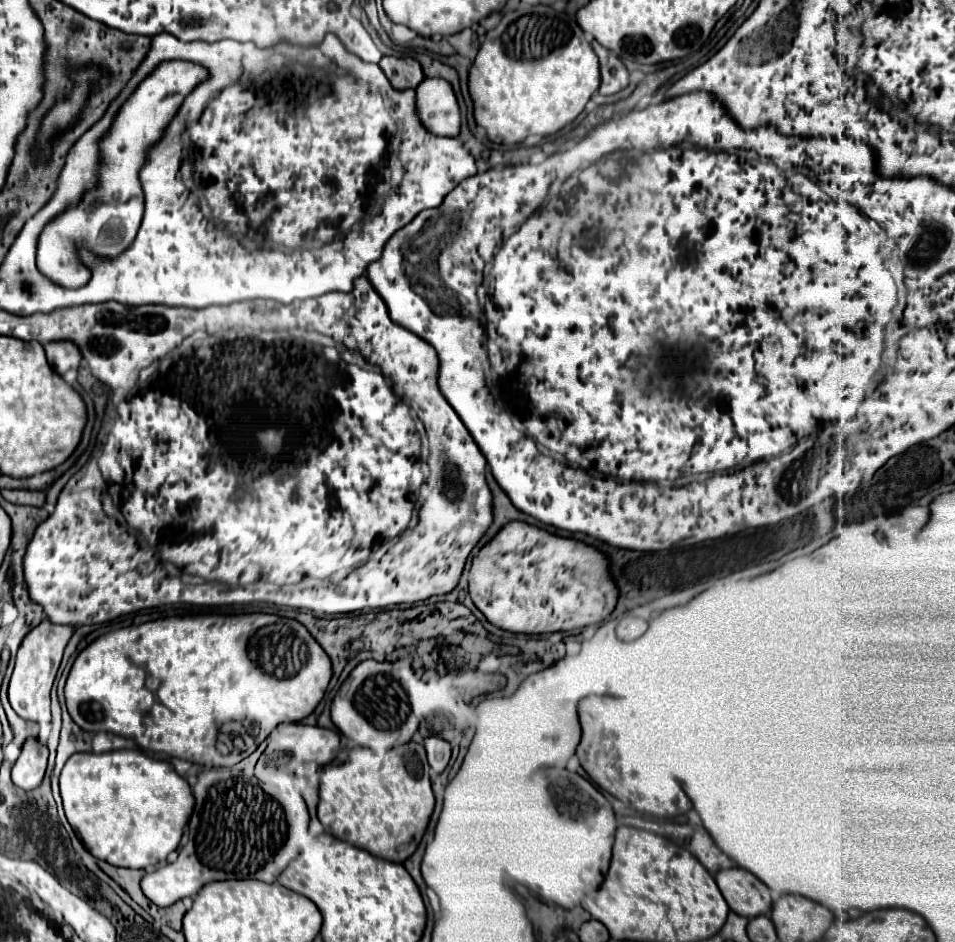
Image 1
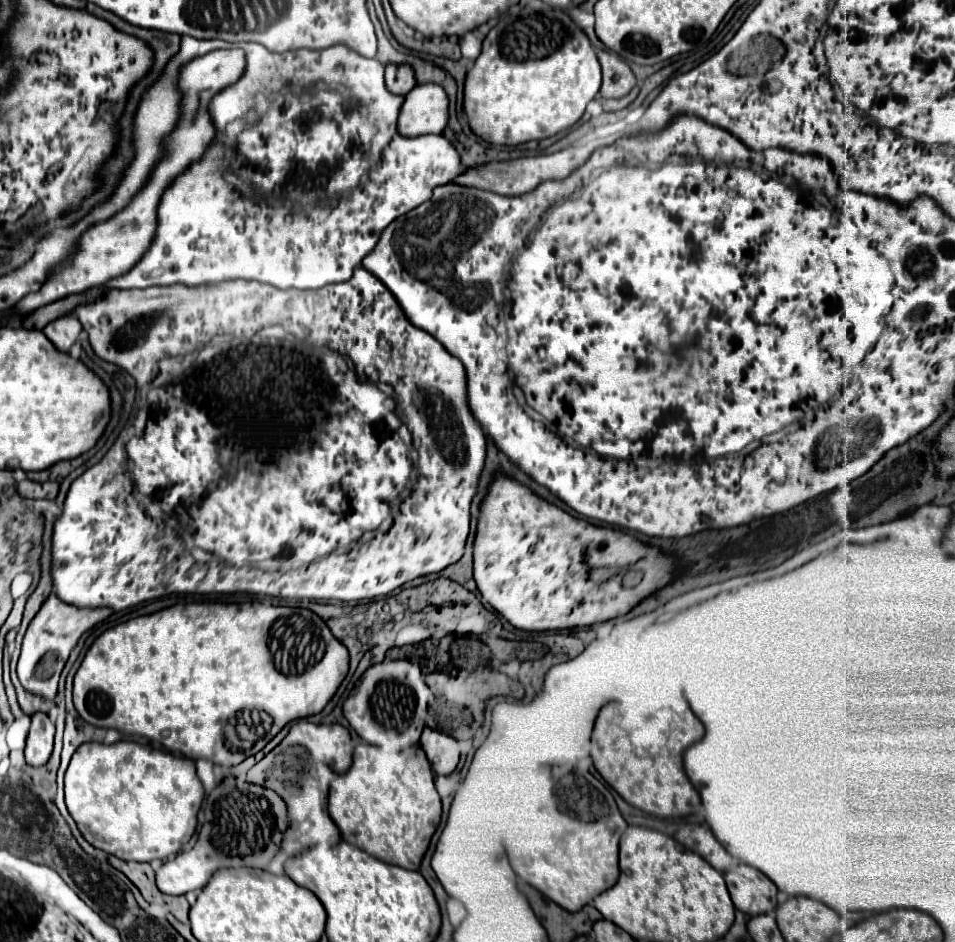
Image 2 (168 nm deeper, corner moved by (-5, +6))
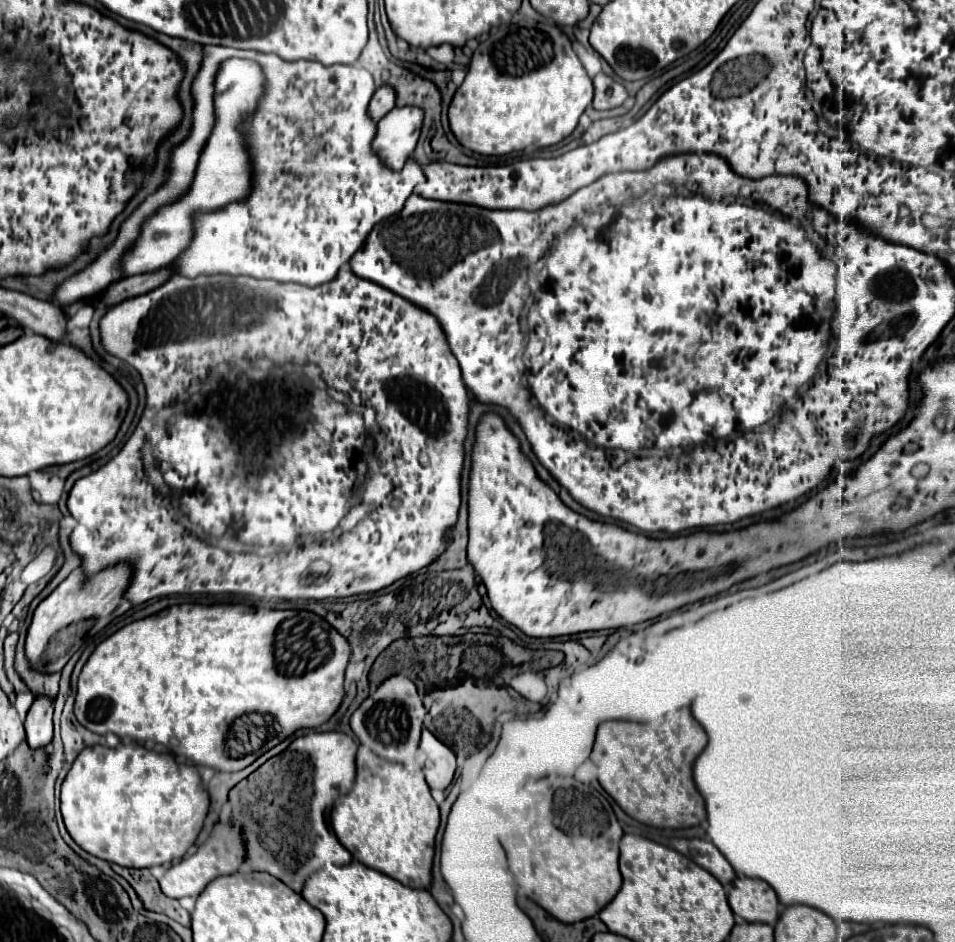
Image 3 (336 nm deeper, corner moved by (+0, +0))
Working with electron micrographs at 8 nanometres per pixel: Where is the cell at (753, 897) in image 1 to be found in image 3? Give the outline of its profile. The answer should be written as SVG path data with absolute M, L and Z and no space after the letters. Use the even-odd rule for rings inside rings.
M737 877L727 891L729 907L735 915L751 923L777 923L777 895L763 879Z

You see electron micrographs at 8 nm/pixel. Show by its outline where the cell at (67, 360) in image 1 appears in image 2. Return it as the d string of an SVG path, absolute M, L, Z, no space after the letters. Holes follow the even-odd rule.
M64 315L64 317L58 317L58 319L50 321L42 331L60 351L68 351L72 347L72 343L78 339L78 335L82 331L82 325L76 317Z

